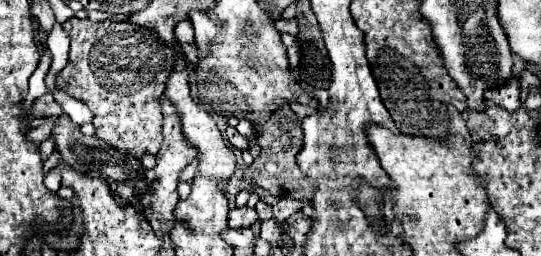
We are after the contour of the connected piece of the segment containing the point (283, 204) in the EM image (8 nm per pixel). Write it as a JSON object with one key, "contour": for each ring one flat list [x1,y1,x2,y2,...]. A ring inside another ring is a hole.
{"contour":[[281,198,275,206,273,206,273,216,279,220,279,222,285,222,287,216,303,210,305,206,311,206,309,200,293,200,293,198]]}

